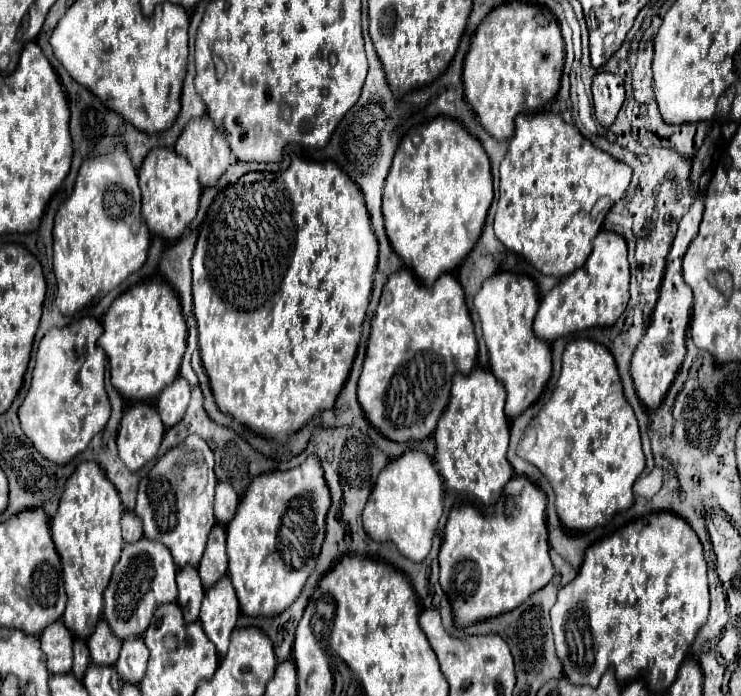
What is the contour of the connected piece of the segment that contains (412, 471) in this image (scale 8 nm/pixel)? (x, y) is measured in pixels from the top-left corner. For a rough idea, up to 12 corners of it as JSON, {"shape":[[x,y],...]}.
{"shape":[[421,450],[381,470],[365,532],[421,562],[443,514],[443,480]]}

